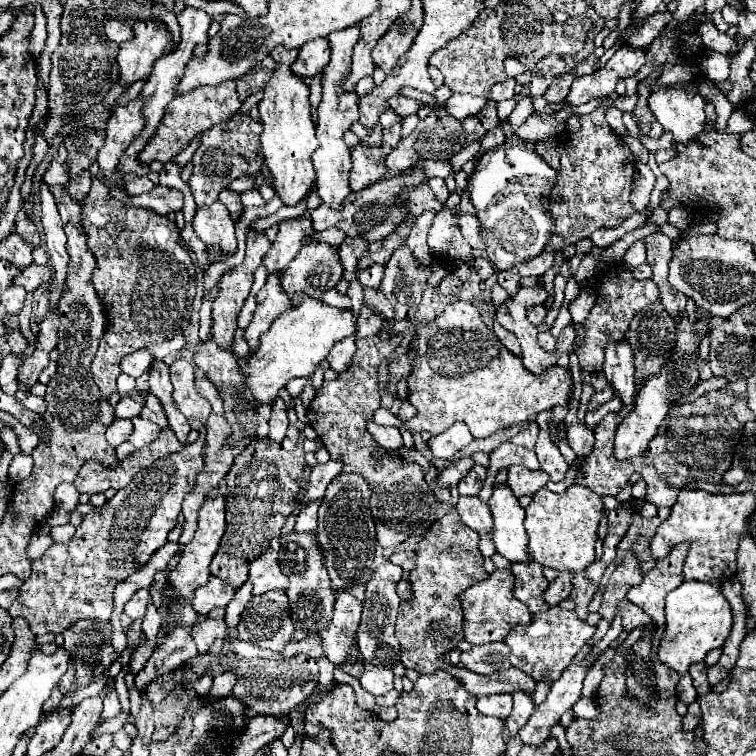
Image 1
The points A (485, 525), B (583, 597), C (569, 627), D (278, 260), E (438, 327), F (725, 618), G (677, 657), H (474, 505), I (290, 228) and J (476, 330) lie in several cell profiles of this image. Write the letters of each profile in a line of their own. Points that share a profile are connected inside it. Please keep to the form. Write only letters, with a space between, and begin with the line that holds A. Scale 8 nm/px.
A H
B
C
D I
E J
F G

